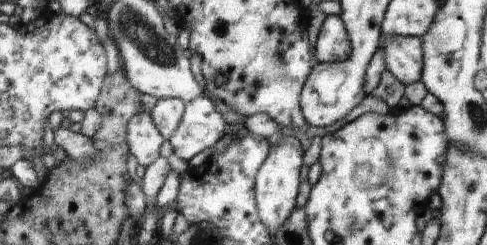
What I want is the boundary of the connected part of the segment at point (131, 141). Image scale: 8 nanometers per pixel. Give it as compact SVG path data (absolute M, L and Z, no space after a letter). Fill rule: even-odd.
M144 111L131 120L127 138L131 154L139 165L146 168L158 161L161 146L166 141L154 123L153 116Z

